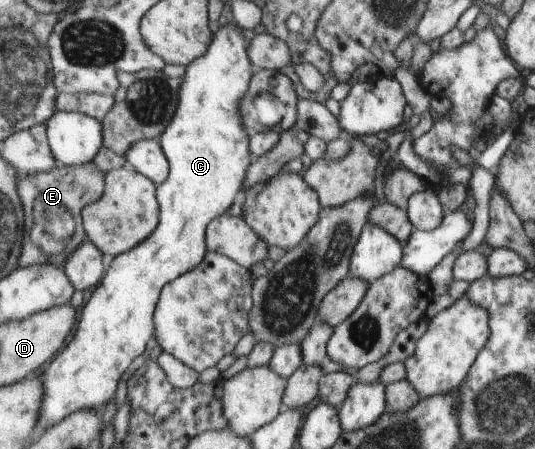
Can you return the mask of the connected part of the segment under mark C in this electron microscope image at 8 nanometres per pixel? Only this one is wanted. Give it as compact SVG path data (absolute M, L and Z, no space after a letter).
M228 22L215 29L213 42L202 58L197 58L192 64L185 66L184 75L180 79L181 93L177 112L160 138L171 166L169 177L157 188L157 199L161 204L161 222L136 248L109 260L104 278L83 308L78 332L70 344L57 354L48 367L46 366L42 374L45 401L41 408L39 425L50 428L84 409L102 412L104 404L114 399L120 376L132 368L132 362L136 358L144 356L150 339L156 334L155 314L162 289L168 282L181 277L204 260L208 252L205 230L210 221L220 217L230 208L236 192L242 190L242 180L246 182L250 166L248 136L242 128L239 113L239 103L245 96L252 78L250 62L244 50L247 50L246 42L240 27L236 23Z

